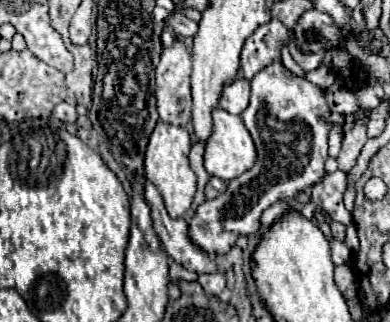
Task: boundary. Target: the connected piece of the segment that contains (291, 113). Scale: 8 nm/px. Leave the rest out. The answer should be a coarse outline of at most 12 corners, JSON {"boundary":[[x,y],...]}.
{"boundary":[[280,60],[252,78],[256,162],[188,222],[210,254],[222,232],[326,174],[324,90]]}

